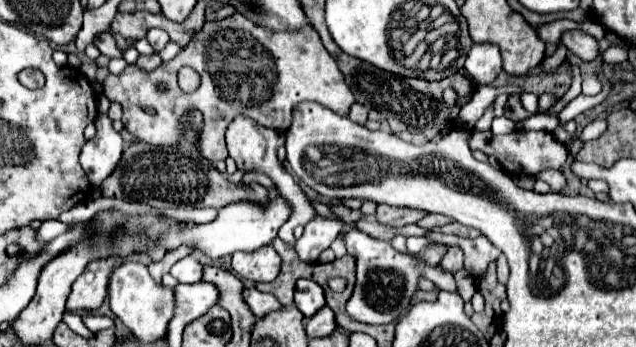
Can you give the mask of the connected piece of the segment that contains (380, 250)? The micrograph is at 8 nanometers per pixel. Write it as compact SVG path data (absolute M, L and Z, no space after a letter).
M361 239L355 241L345 241L349 255L359 259L357 265L357 277L367 281L355 281L355 289L351 299L347 301L347 313L351 319L359 323L369 323L369 325L387 325L399 319L399 315L405 315L409 311L411 297L419 289L419 279L425 277L433 281L439 289L445 291L455 291L455 279L453 273L445 271L441 265L431 267L427 265L421 257L409 255L409 253L399 253L391 245L361 245Z

